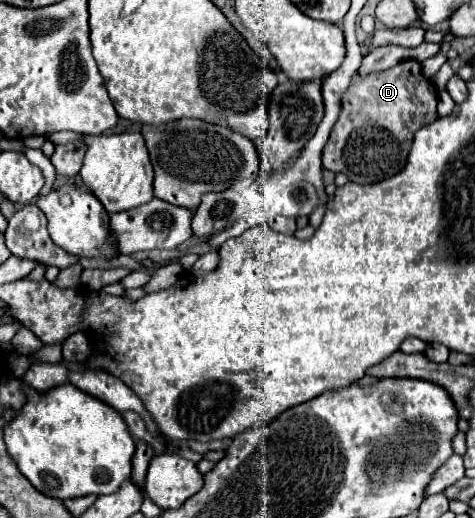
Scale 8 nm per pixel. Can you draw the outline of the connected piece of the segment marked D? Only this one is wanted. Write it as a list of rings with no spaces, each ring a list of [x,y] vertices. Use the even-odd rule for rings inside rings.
[[[402,61],[396,67],[360,79],[354,75],[352,85],[344,93],[340,121],[324,147],[322,165],[334,173],[348,175],[350,181],[360,185],[394,177],[408,161],[414,133],[436,119],[436,89],[424,77],[420,61]]]

